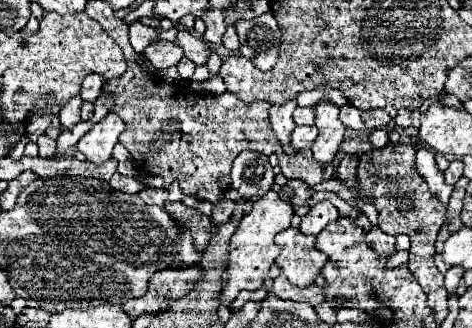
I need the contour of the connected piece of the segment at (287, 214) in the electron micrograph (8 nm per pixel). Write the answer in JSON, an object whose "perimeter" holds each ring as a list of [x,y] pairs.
{"perimeter":[[[270,190],[262,198],[258,198],[252,206],[252,212],[240,220],[240,226],[236,228],[236,232],[230,240],[230,258],[228,258],[230,282],[218,296],[218,300],[224,306],[228,306],[242,290],[254,292],[254,290],[262,288],[264,278],[268,276],[268,270],[276,262],[278,252],[280,252],[280,248],[274,242],[274,236],[284,232],[286,228],[290,228],[292,216],[294,216],[292,204],[282,194]]]}

